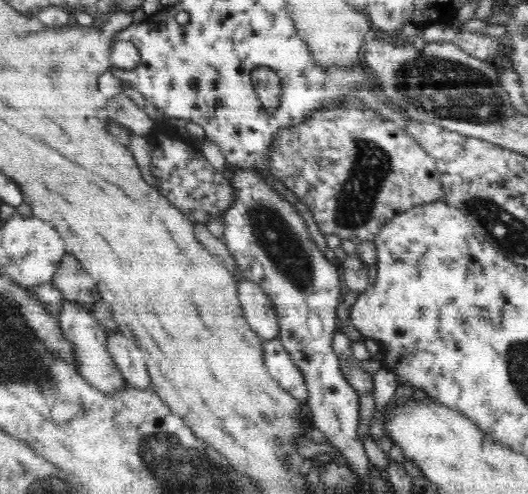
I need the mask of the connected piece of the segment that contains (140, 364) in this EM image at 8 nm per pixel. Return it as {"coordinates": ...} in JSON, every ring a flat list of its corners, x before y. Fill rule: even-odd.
{"coordinates":[[120,331,108,334,106,341,108,341,106,347,112,355,112,361,116,363,128,386,138,390,150,389,151,380,142,349,128,340]]}

